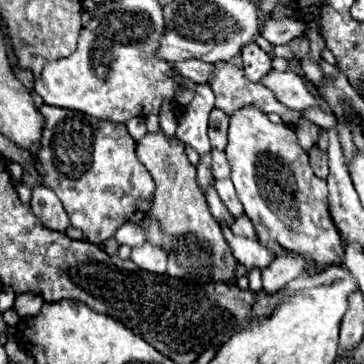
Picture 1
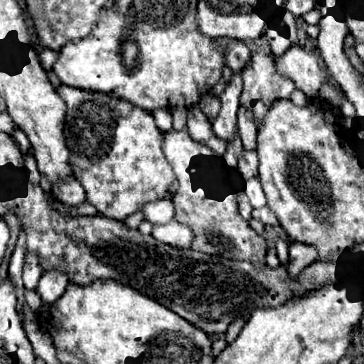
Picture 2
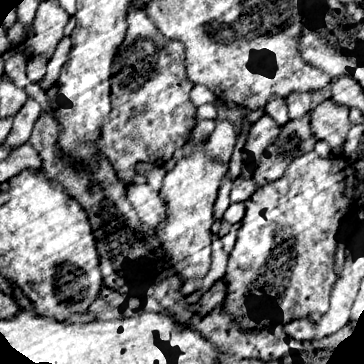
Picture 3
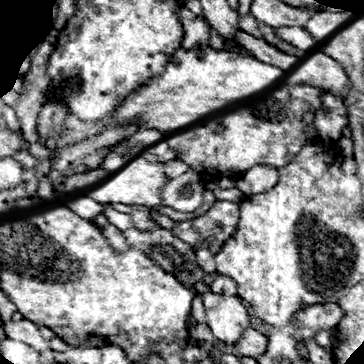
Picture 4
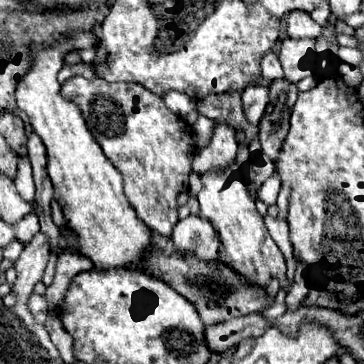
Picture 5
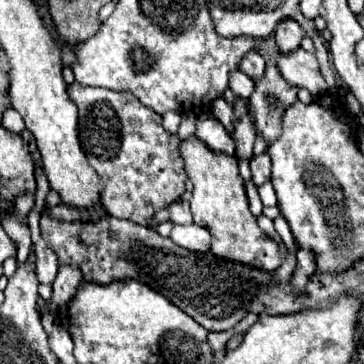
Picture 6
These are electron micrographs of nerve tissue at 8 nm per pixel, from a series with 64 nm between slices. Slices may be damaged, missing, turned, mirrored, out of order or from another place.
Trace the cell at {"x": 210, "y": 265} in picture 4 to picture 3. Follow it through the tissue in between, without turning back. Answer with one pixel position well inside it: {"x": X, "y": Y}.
{"x": 265, "y": 130}

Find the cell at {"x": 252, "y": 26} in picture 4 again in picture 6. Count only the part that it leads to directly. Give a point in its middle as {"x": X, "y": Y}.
{"x": 12, "y": 226}

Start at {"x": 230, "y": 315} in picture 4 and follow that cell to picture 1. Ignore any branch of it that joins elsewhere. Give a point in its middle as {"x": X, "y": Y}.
{"x": 290, "y": 87}

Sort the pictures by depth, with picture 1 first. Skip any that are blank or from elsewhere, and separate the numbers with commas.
1, 2, 6, 3, 5, 4

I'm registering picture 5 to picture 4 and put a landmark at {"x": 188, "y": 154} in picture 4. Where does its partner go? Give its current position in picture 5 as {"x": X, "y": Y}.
{"x": 183, "y": 176}

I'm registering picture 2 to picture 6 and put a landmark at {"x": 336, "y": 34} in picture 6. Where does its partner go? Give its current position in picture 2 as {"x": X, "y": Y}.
{"x": 323, "y": 30}

